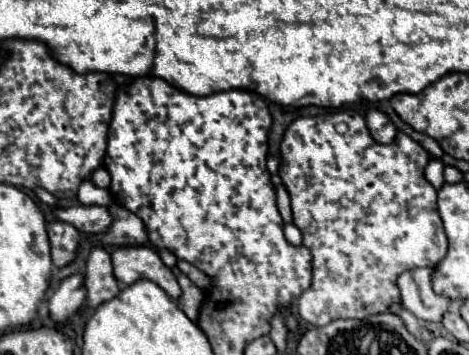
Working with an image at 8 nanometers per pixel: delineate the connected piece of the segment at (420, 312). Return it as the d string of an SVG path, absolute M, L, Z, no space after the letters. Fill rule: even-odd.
M421 267L399 275L403 307L423 321L441 321L443 313L451 311L453 307L453 301L449 297L437 295L433 291L433 271L433 267Z

